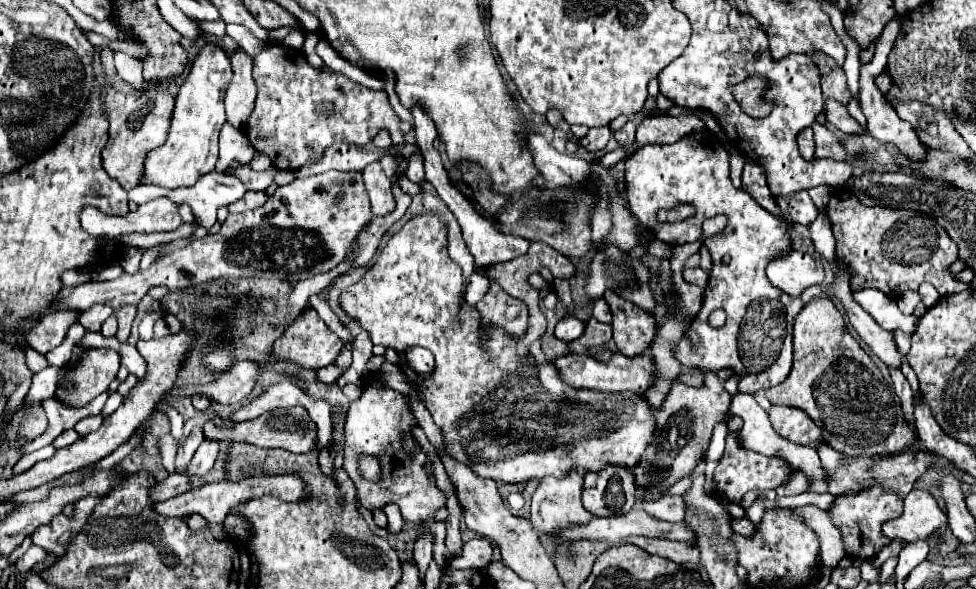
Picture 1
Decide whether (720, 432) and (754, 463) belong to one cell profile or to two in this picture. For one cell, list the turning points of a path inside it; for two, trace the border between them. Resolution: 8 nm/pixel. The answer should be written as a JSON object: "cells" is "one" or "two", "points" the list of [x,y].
{"cells":"two","points":[[713,493],[712,478],[714,478],[714,470],[716,470],[722,454],[724,454],[726,436],[729,434]]}

